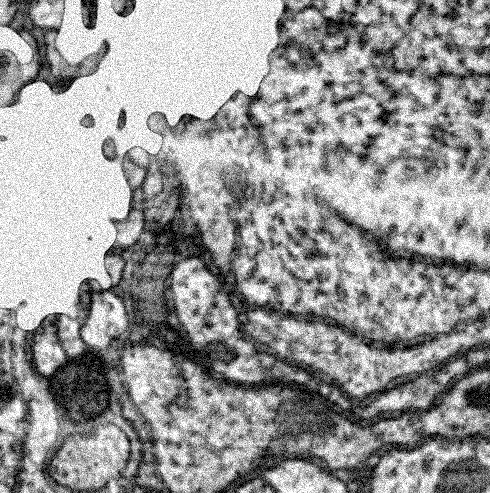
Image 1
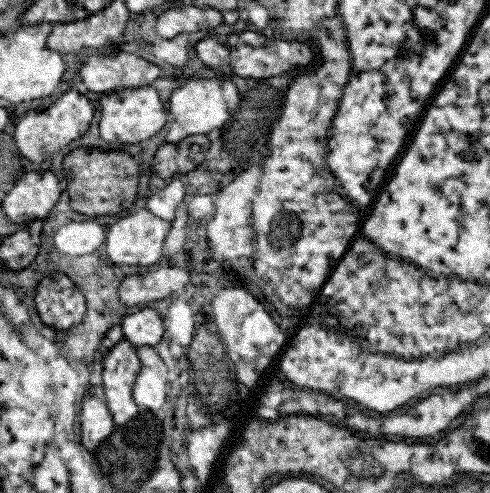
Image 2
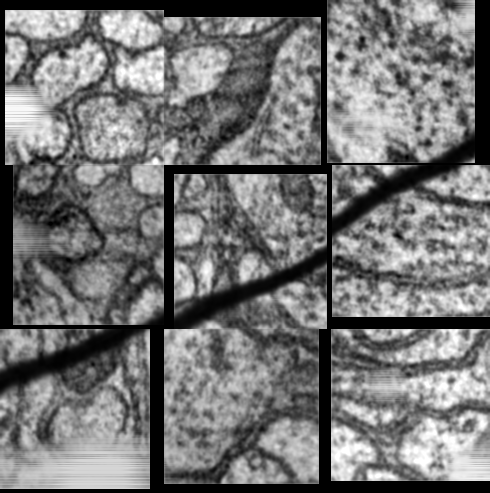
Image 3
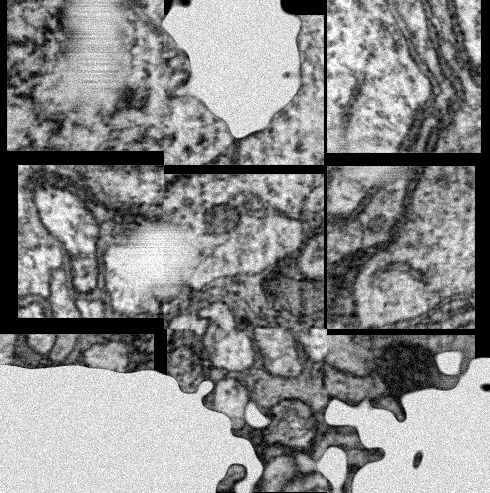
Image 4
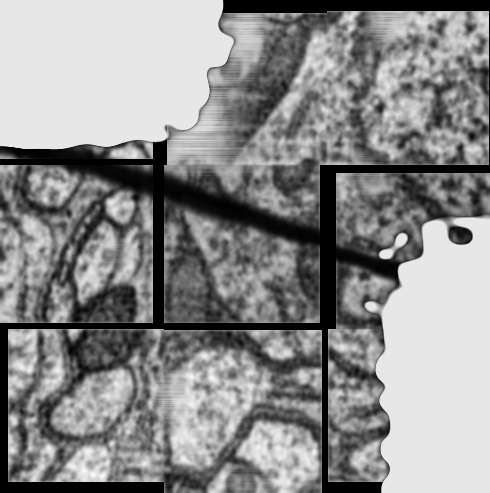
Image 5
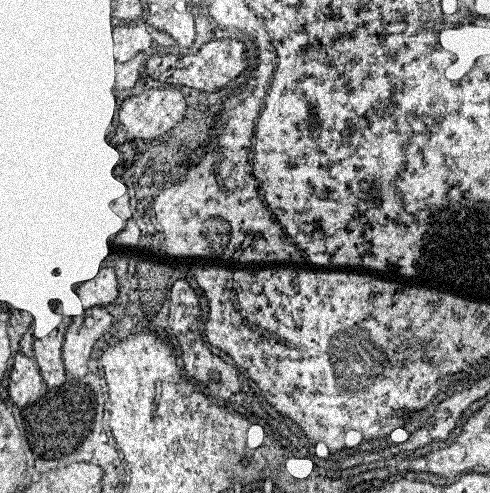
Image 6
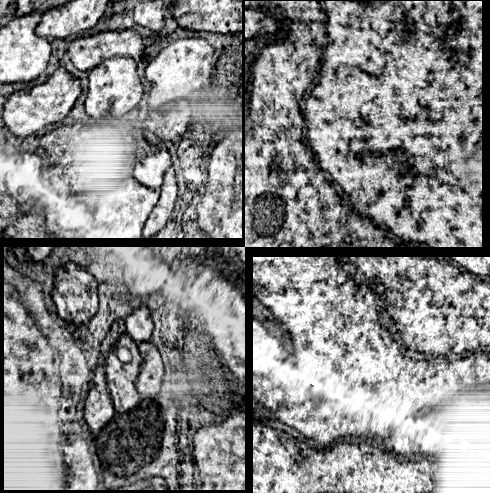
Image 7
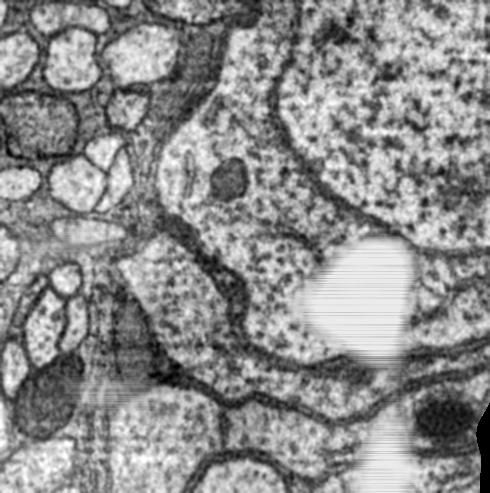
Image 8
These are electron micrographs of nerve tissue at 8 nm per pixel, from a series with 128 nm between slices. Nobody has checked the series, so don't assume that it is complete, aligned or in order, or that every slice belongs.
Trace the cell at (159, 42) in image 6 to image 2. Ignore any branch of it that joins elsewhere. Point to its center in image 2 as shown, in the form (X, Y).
(189, 20)

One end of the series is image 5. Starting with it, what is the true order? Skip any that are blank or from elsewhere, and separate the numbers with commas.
5, 8, 7, 2, 3, 1, 4, 6

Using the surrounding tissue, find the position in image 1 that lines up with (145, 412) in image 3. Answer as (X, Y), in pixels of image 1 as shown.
(148, 441)

